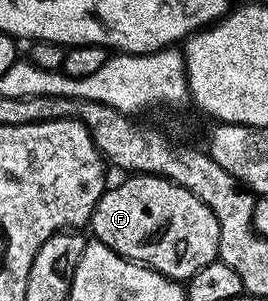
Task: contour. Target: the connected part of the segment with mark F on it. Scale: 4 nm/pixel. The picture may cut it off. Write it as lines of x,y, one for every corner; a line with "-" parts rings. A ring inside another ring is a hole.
131,173
124,179
127,180
116,187
108,186
97,201
89,224
89,230
92,231
90,234
94,238
109,245
109,249
113,249
121,257
142,263
176,281
191,279
193,273
219,259
221,229
217,225
217,217
213,217
213,209
209,209
209,205
205,205
201,197
162,175

